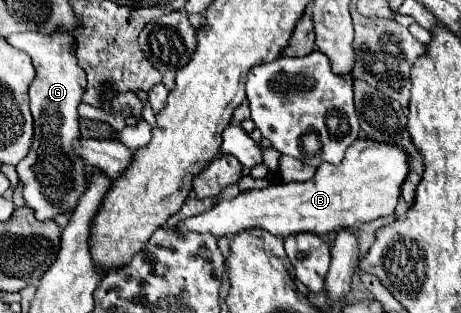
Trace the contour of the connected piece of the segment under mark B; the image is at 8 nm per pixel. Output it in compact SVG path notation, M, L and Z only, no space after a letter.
M357 140L355 144L351 144L345 150L345 158L341 164L333 166L333 164L323 162L309 182L271 184L261 190L241 192L239 196L235 196L231 200L219 200L211 210L199 214L199 216L181 220L175 226L175 230L181 236L185 236L189 232L197 232L197 234L215 234L215 238L235 236L249 228L265 228L265 230L269 230L269 234L273 234L277 238L289 238L291 234L299 234L299 232L323 236L323 234L335 232L337 228L343 228L343 226L355 226L359 222L371 222L379 216L393 214L393 210L397 206L397 198L399 198L399 188L401 188L407 172L409 172L409 158L403 148L387 146L387 144L379 144L379 142L371 142L371 140Z

